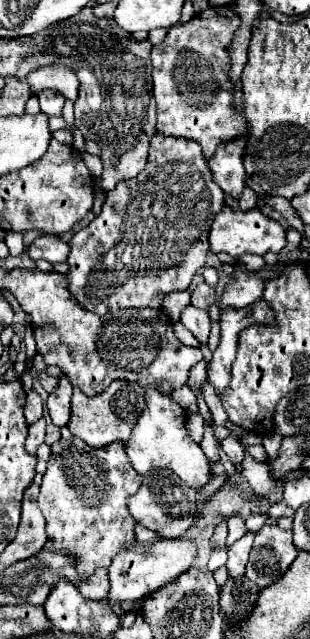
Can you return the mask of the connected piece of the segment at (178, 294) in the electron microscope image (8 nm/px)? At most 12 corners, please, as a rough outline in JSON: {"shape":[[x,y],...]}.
{"shape":[[172,291],[164,297],[162,309],[170,321],[190,303],[190,291]]}

